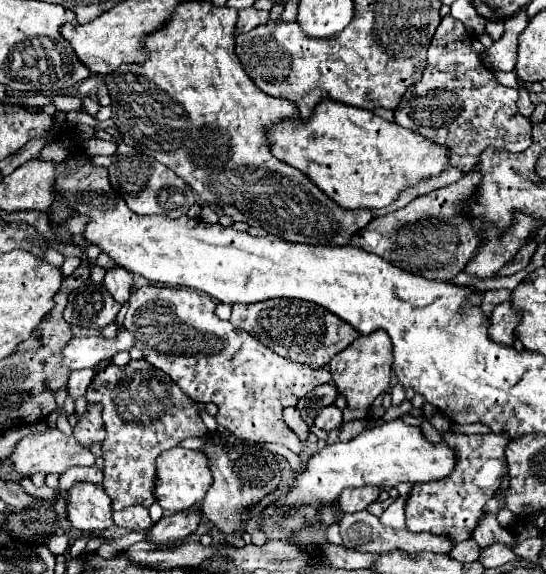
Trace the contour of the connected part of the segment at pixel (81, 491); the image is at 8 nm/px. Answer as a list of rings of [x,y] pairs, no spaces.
[[[74,483],[66,493],[68,521],[80,531],[106,531],[114,525],[110,497],[102,485]]]

